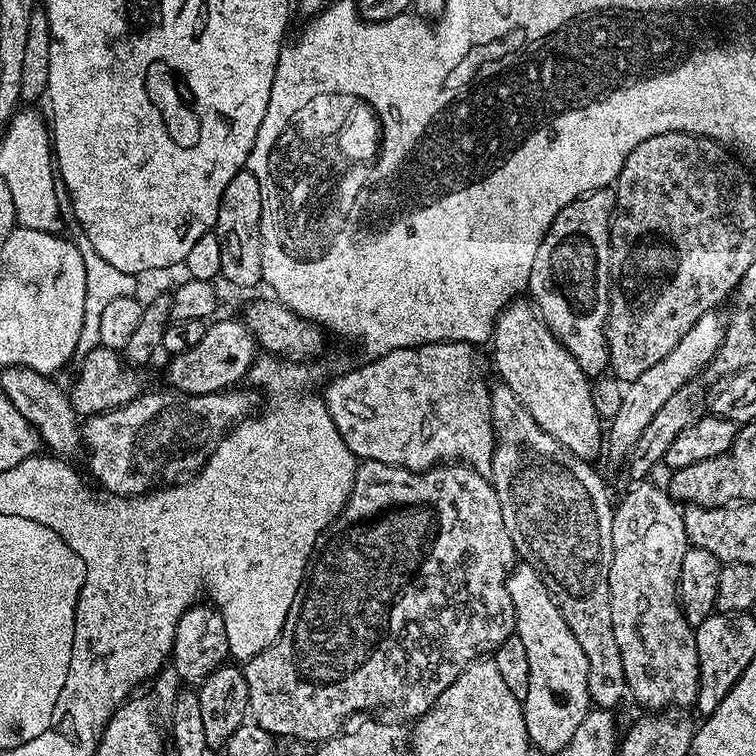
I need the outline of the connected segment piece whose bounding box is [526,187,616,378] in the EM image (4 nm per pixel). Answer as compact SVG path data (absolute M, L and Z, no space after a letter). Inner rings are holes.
M611 187L587 192L585 196L579 196L577 200L567 204L554 218L552 229L542 238L542 242L538 246L538 254L534 254L534 266L526 281L526 288L532 291L531 299L534 301L538 314L543 317L548 324L548 329L559 337L564 348L571 353L581 370L590 378L601 375L609 367L608 347L604 343L604 325L609 304L608 302L596 302L596 304L594 302L578 302L576 304L578 312L566 312L566 304L562 302L562 298L552 294L552 290L548 288L548 280L542 280L548 276L546 276L546 270L540 270L540 268L548 268L548 256L554 248L554 234L556 234L556 240L560 240L560 238L568 236L572 230L582 230L582 226L590 228L592 222L594 224L598 222L598 216L604 216L604 225L611 229L612 213L615 210L616 194ZM582 306L586 310L582 310ZM592 306L594 306L594 310L592 310Z

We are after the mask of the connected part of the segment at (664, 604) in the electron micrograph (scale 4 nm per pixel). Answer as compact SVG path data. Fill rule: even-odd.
M652 482L633 483L632 489L621 498L616 513L613 511L610 516L610 555L607 557L610 614L630 696L640 704L668 706L673 702L695 701L696 686L700 683L696 634L681 615L676 594L676 575L680 572L682 554L686 554L690 545L677 501L663 487L655 488L648 483Z

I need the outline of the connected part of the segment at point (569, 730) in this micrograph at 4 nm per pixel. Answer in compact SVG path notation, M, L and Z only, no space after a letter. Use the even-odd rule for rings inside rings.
M517 563L508 573L508 593L516 615L516 631L530 658L530 690L522 701L529 741L544 752L556 754L570 742L578 724L590 709L588 663L578 638L566 626L555 596L531 563ZM520 564L520 565L519 565Z

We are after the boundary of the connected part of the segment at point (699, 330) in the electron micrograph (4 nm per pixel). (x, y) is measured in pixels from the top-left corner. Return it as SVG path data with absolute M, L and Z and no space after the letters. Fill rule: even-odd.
M715 311L702 314L702 318L698 318L698 322L694 322L694 326L690 326L690 330L686 330L686 334L682 334L682 338L678 342L678 346L674 346L674 350L670 350L670 354L666 354L666 358L662 358L662 362L656 362L650 370L646 370L631 381L623 389L621 405L618 414L610 420L612 429L607 429L606 444L612 447L612 452L616 456L623 457L631 452L632 447L638 442L638 438L642 438L642 430L646 430L646 426L650 426L650 422L654 418L654 414L658 414L658 410L662 410L667 400L676 392L684 392L687 380L695 378L699 372L703 373L709 363L715 360L720 353L720 348L724 344L724 336L726 333L726 324L716 317Z

